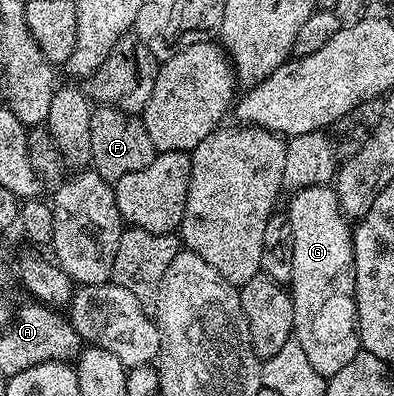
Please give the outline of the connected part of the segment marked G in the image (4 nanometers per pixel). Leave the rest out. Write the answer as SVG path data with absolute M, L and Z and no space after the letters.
M332 185L304 186L292 195L287 209L291 228L291 293L293 296L293 338L303 348L311 368L327 380L339 368L351 364L361 350L361 335L357 329L357 301L355 300L355 268L353 267L353 230L346 215L341 213L337 191Z

